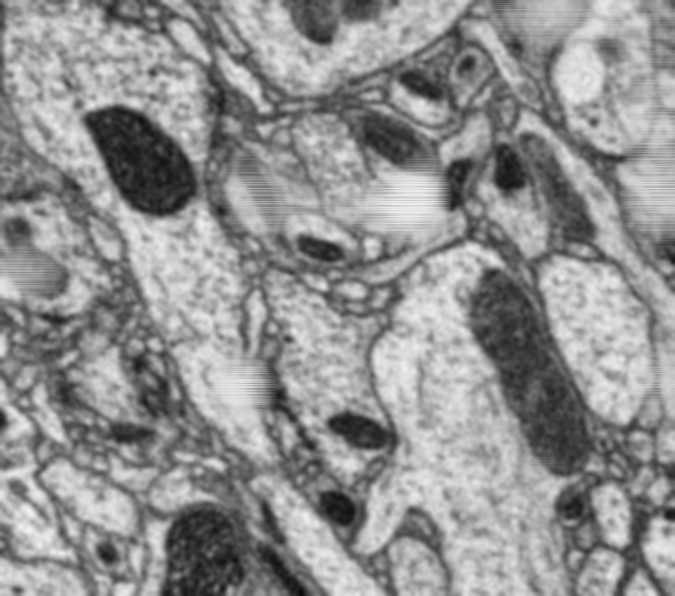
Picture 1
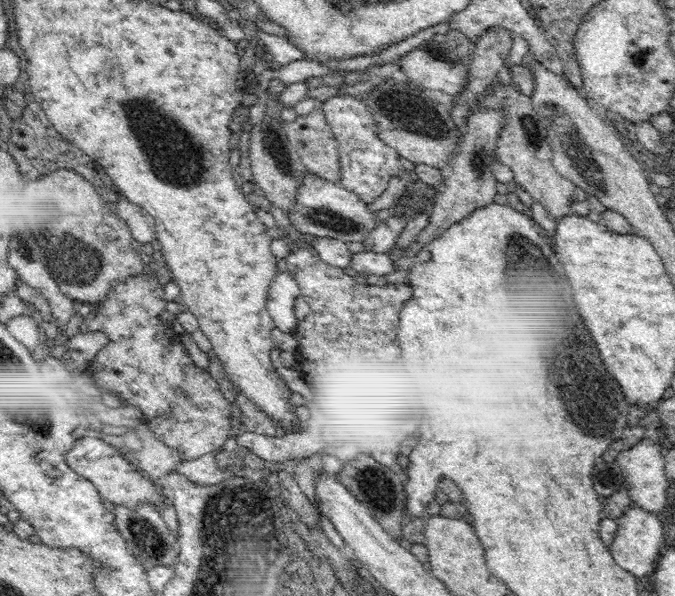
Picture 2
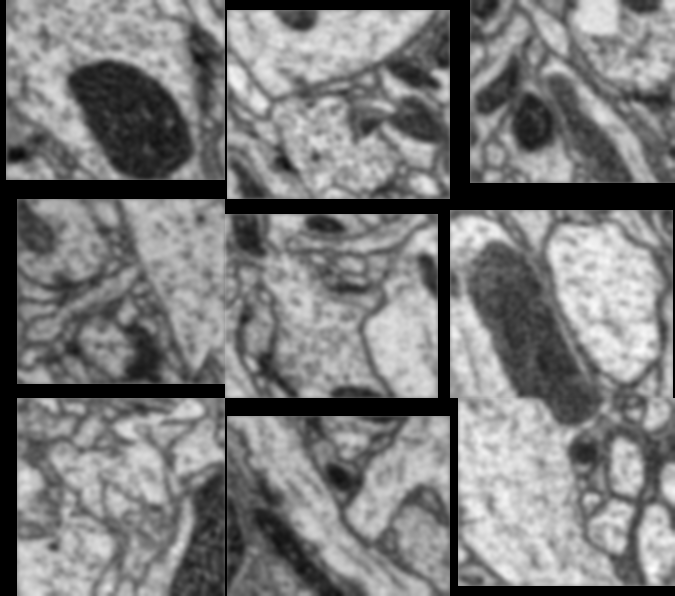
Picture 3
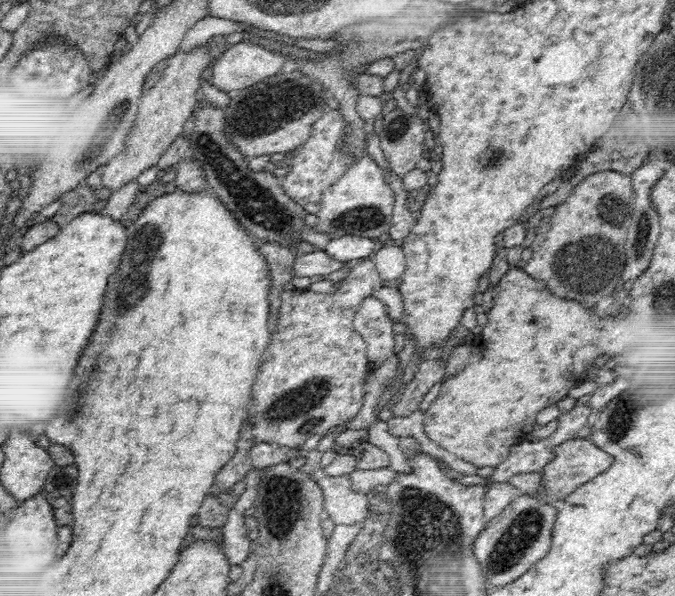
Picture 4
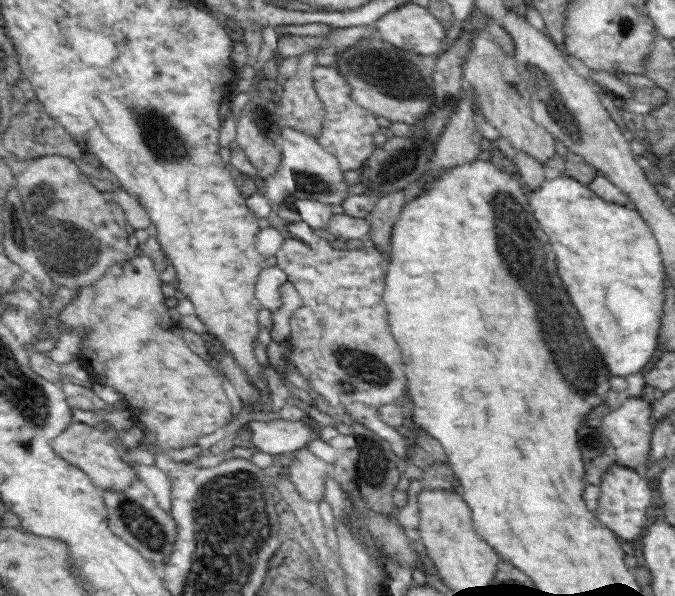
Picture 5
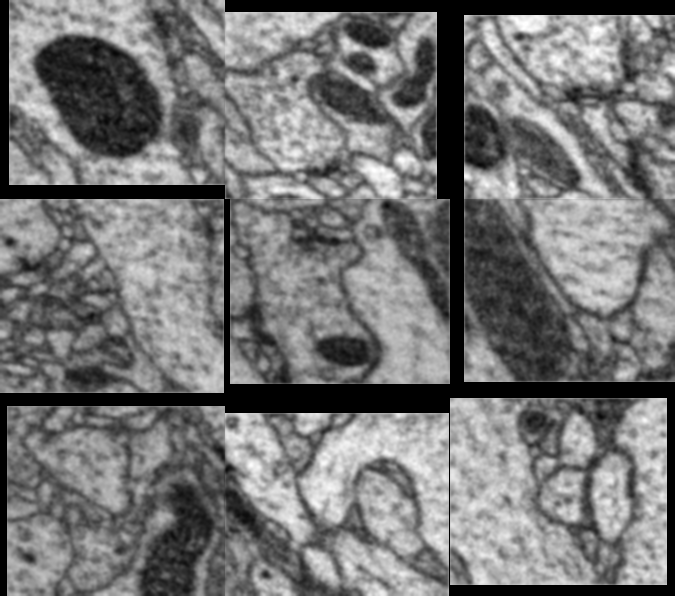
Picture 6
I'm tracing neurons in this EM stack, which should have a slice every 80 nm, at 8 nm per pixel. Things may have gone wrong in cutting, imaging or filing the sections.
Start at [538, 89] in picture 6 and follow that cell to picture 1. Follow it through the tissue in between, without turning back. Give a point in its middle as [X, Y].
[470, 30]

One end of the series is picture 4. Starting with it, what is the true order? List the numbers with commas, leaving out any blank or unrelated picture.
4, 5, 2, 1, 3, 6

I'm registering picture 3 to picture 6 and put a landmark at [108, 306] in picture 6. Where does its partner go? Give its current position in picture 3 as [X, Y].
[146, 326]

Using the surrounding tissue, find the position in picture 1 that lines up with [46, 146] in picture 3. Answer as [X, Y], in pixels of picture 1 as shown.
[52, 184]

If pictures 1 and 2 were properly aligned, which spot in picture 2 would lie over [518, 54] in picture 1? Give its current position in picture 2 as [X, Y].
[536, 23]

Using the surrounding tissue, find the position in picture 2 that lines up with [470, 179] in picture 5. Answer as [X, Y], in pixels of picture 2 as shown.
[488, 216]

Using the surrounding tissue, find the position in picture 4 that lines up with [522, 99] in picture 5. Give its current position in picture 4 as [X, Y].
[134, 136]

